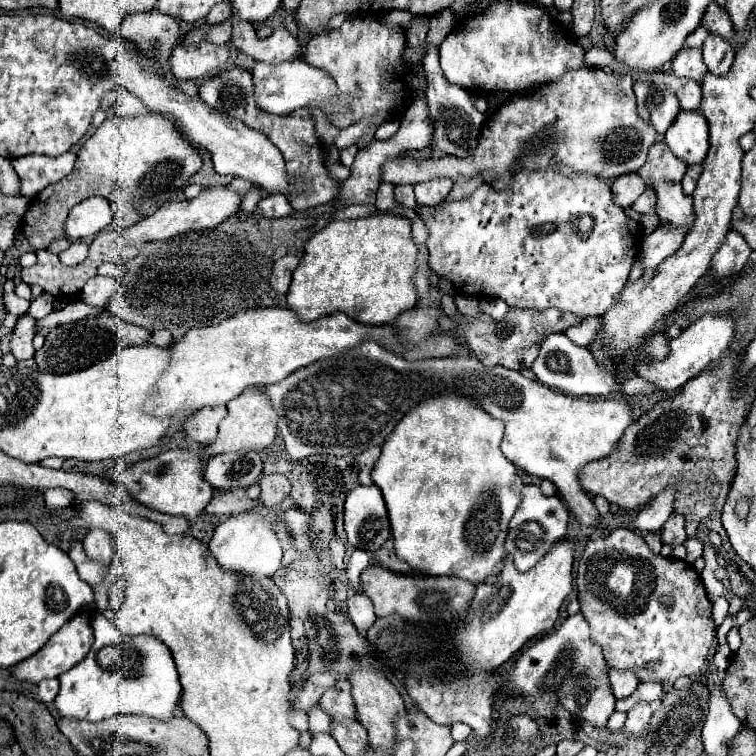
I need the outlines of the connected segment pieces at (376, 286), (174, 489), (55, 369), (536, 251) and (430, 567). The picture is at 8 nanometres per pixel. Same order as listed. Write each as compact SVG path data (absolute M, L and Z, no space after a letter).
M378 213L366 219L332 221L306 243L306 253L286 295L288 307L300 321L342 311L364 325L394 323L404 311L416 307L412 285L416 257L418 247L412 241L410 221L404 217Z
M172 449L164 451L148 461L140 461L136 465L126 465L118 461L112 467L112 479L128 491L138 503L158 509L168 515L184 515L188 519L196 519L204 507L212 499L212 487L204 479L204 467L198 453L190 449Z
M104 311L100 317L60 325L54 331L50 331L46 335L44 347L36 351L34 359L36 359L36 365L38 365L40 371L46 371L46 373L70 373L70 371L86 369L92 363L104 361L108 355L112 355L116 351L116 347L124 349L124 347L148 345L150 343L148 339L150 339L148 329L124 323L118 317L112 317L110 313Z
M548 165L546 169L538 169L538 171L514 173L512 185L506 191L496 191L494 187L484 183L466 199L444 201L442 205L438 205L434 209L434 213L426 215L422 221L424 221L424 225L428 229L426 247L430 251L430 269L432 269L432 273L436 273L440 277L450 279L458 293L470 295L470 297L496 297L496 299L506 301L510 307L526 307L526 309L550 309L550 307L556 307L556 309L570 311L570 313L584 315L584 317L600 317L614 303L614 299L618 297L618 293L622 291L622 287L628 281L628 273L630 273L630 267L632 267L632 263L634 263L634 259L638 255L638 245L640 245L640 239L642 239L640 223L630 219L624 213L624 209L618 207L612 201L610 187L602 179L598 179L594 175L566 177L554 165Z
M456 391L432 395L400 419L382 445L382 455L372 469L372 481L384 495L394 549L402 561L424 575L454 575L474 585L492 573L504 555L508 523L520 503L520 489L524 485L516 467L500 451L502 437L502 421Z

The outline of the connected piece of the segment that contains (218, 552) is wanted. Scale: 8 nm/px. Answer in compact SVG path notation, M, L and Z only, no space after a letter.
M252 509L252 511L230 515L226 521L222 521L216 527L212 541L208 543L210 553L224 569L272 577L274 571L280 567L280 559L282 559L280 543L272 529L272 521L274 517L264 509Z

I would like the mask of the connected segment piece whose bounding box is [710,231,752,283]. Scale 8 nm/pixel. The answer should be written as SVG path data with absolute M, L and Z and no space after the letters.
M728 231L724 243L712 257L712 265L710 265L712 283L720 281L722 277L736 275L748 263L750 253L752 253L752 249L746 245L746 241L742 239L740 233Z

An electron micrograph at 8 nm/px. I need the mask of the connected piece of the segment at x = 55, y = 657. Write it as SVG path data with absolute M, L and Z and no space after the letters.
M88 611L74 615L70 621L66 621L66 625L62 625L62 629L58 633L54 633L54 637L50 637L48 645L42 647L42 653L36 653L34 657L22 661L22 665L16 665L12 669L12 675L20 681L28 681L28 683L40 683L42 679L50 679L50 677L60 677L62 673L66 673L68 669L72 669L74 665L78 665L86 653L92 647L92 615Z

